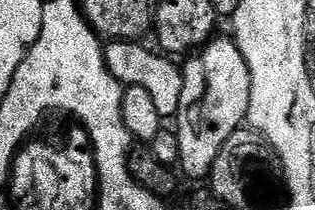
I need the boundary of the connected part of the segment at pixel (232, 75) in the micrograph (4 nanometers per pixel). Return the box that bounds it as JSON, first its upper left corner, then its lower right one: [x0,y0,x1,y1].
[177,37,251,179]

